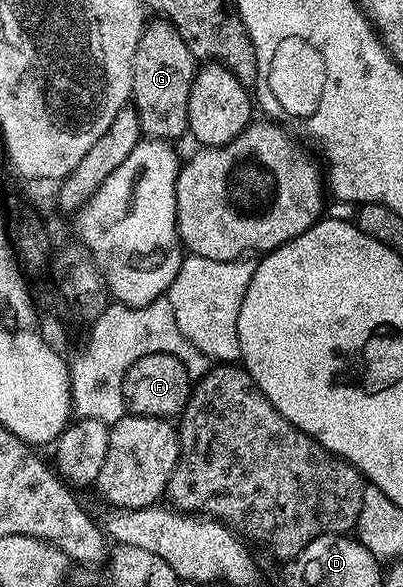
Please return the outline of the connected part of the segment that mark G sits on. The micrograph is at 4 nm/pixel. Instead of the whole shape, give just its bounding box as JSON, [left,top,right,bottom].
[131,19,197,139]

